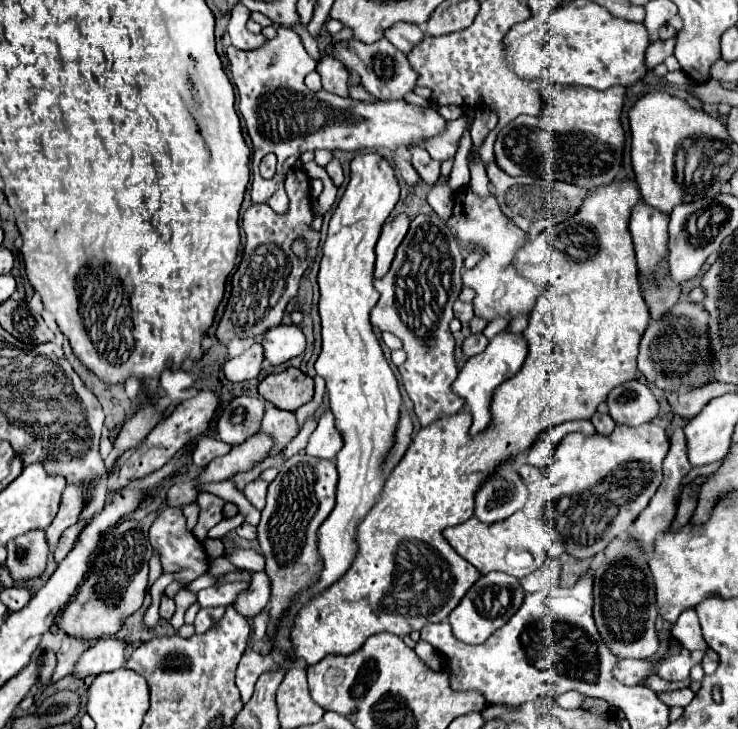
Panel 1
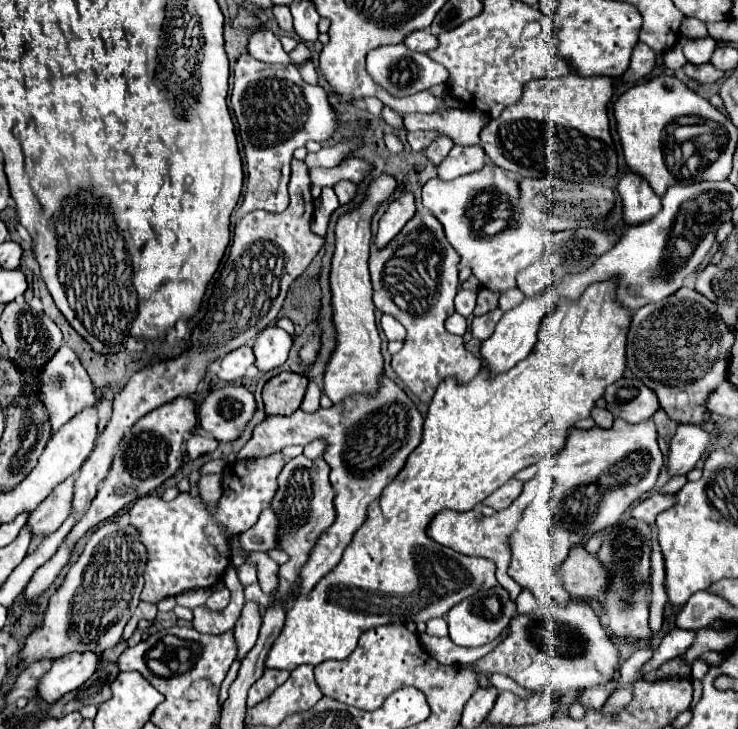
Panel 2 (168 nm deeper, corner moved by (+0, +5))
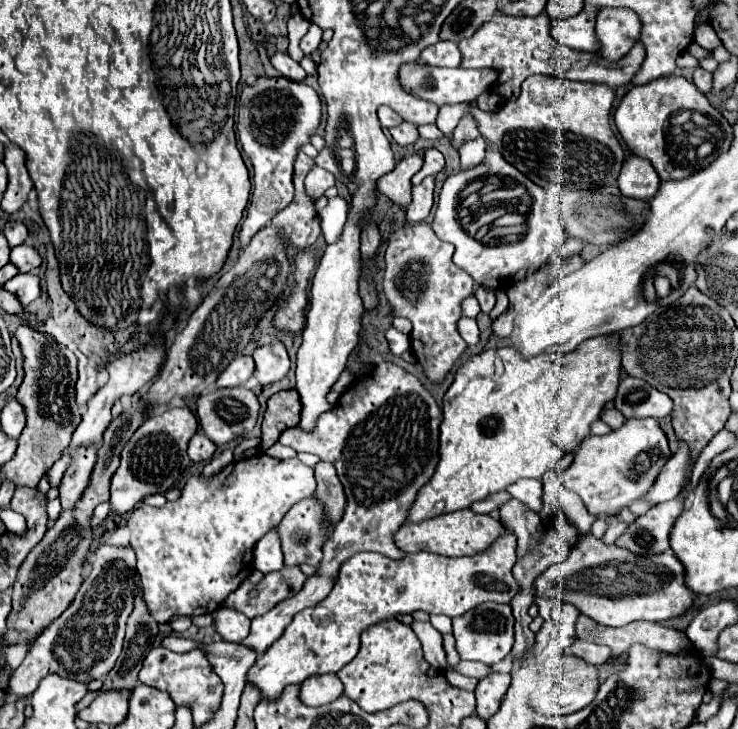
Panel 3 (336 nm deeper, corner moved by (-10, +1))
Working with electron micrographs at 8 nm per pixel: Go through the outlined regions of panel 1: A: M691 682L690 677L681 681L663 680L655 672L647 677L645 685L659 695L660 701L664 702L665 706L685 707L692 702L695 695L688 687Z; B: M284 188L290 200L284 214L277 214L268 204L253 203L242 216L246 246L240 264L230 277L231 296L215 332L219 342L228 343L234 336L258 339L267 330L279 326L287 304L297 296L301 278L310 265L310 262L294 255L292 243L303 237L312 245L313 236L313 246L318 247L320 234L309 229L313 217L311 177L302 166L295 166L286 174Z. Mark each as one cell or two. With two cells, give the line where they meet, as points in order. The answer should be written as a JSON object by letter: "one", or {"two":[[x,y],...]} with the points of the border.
{"A":{"two":[[687,687],[676,688],[662,692],[659,695]]},"B":"one"}

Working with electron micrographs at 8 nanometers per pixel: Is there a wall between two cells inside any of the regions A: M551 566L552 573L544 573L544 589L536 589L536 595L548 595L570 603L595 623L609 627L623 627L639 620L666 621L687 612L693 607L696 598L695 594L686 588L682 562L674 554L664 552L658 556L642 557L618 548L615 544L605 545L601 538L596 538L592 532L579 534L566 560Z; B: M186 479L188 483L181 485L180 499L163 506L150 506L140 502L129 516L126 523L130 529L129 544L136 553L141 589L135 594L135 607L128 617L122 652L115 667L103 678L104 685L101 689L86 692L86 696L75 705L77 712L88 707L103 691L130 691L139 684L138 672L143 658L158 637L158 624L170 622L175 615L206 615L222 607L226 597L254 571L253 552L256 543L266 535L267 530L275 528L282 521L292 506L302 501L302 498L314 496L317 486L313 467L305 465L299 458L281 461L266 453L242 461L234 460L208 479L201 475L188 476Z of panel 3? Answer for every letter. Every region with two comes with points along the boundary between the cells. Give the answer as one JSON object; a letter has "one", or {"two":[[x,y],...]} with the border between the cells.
{"A":"one","B":{"two":[[140,590],[147,611],[159,623]]}}

